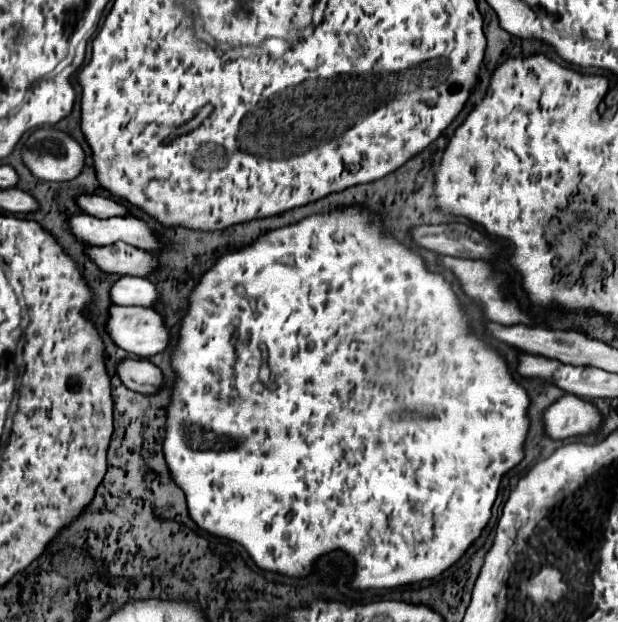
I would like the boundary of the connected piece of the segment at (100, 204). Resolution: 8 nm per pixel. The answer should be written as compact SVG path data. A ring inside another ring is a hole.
M78 195L76 197L76 205L88 213L88 215L94 215L98 219L108 219L108 217L124 217L128 211L112 201L112 199L106 199L106 197L98 197L98 195Z

